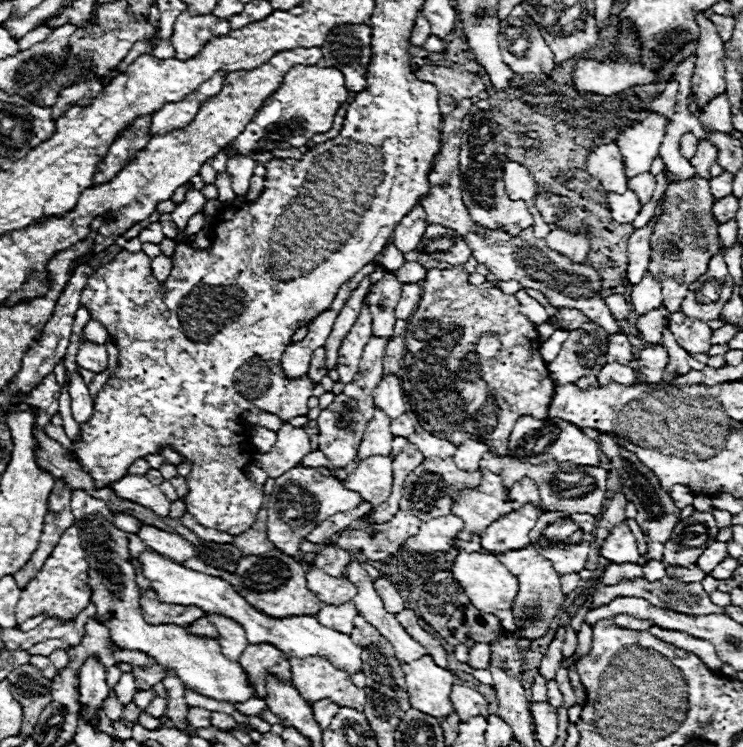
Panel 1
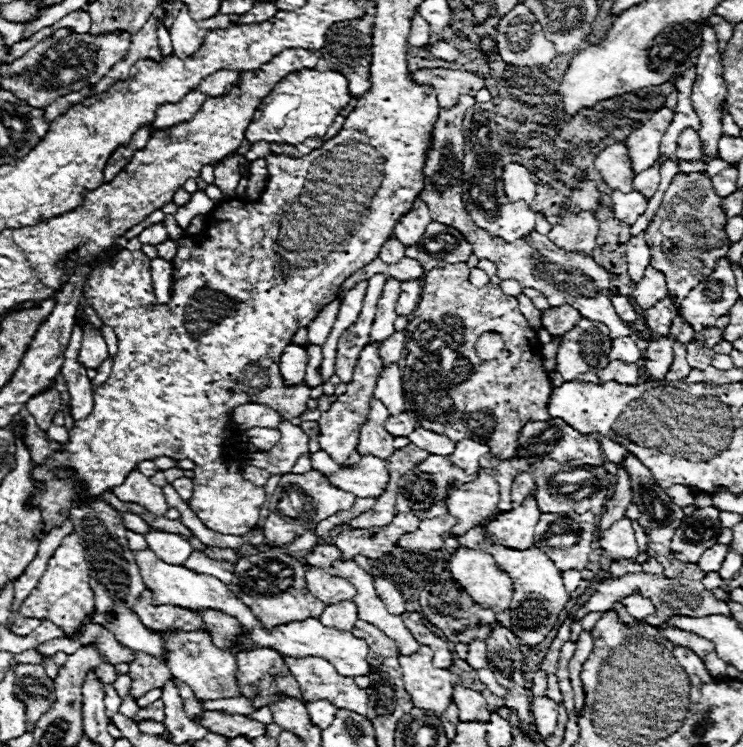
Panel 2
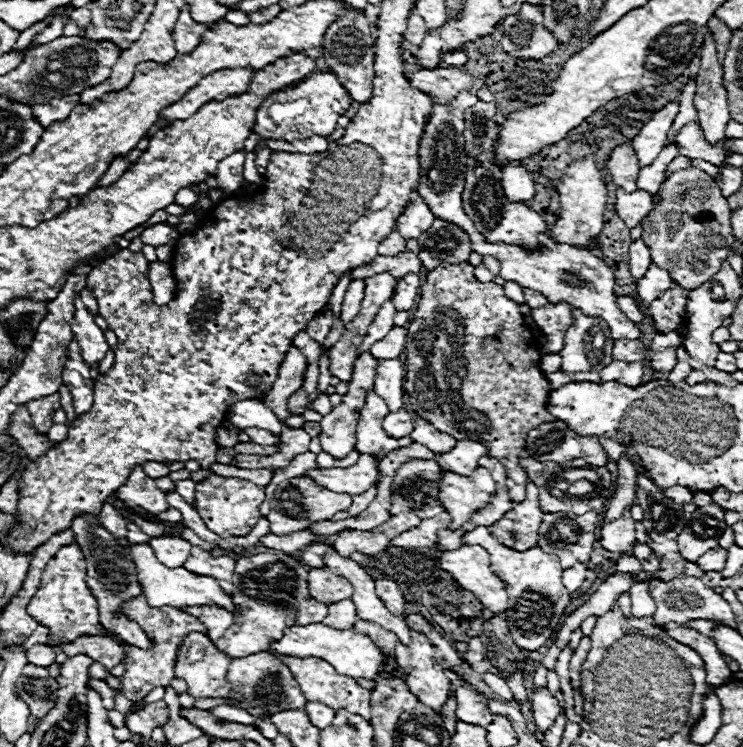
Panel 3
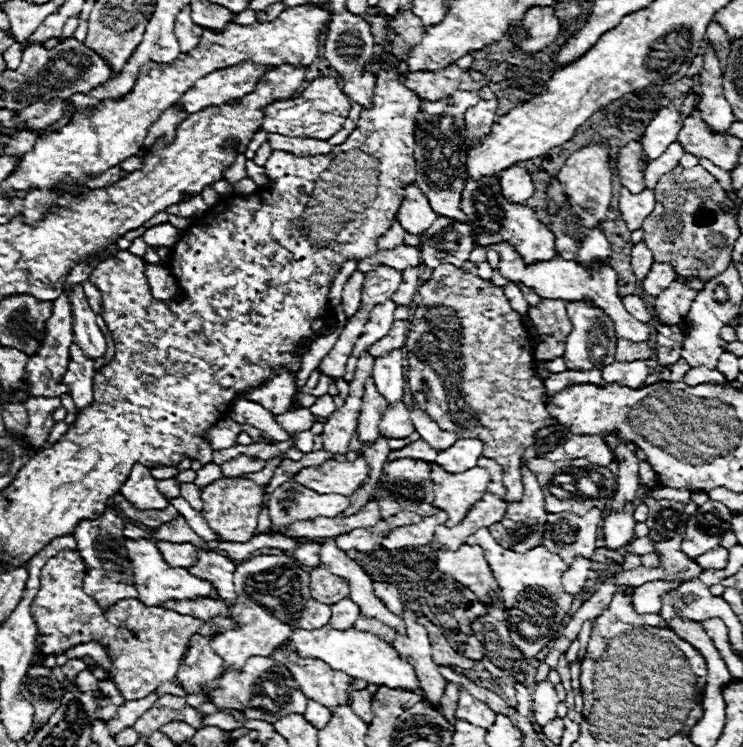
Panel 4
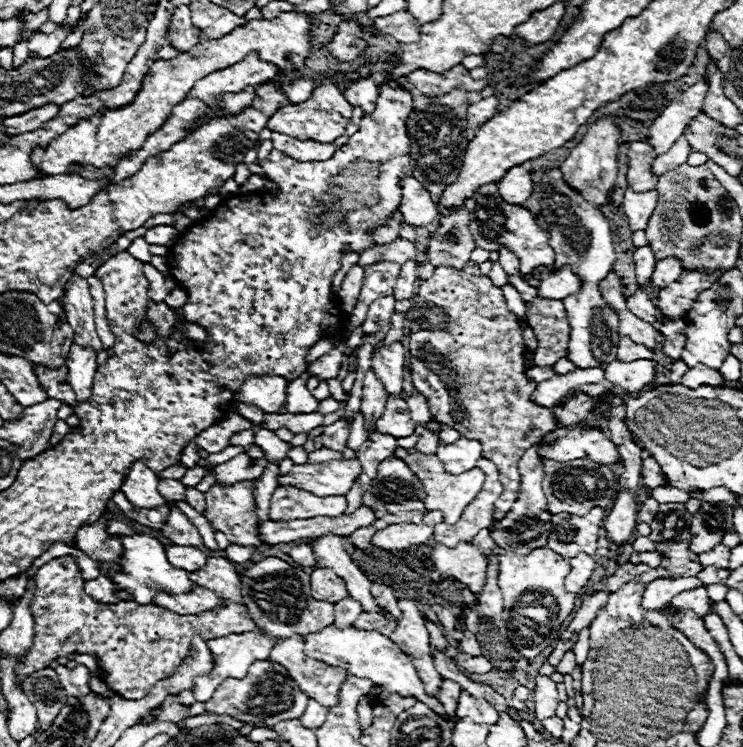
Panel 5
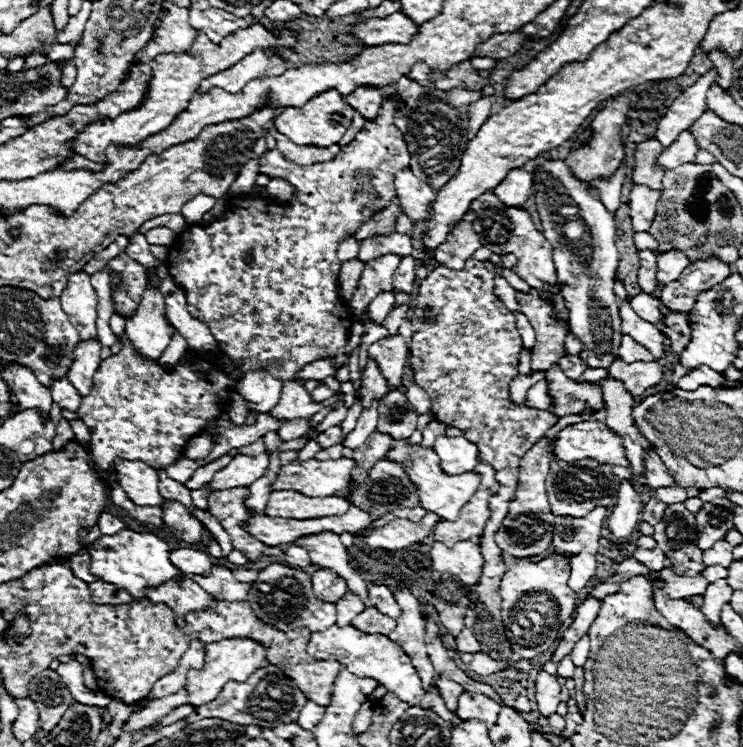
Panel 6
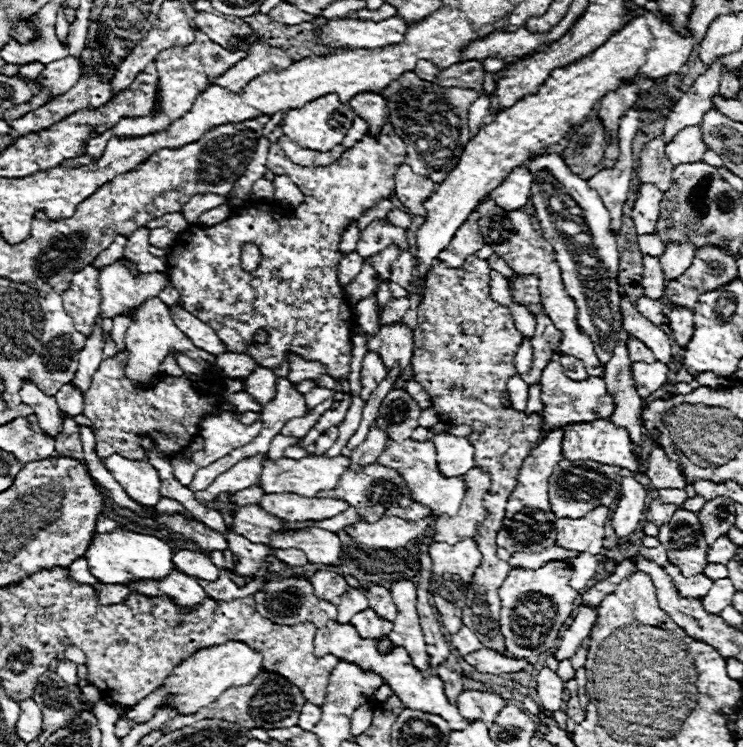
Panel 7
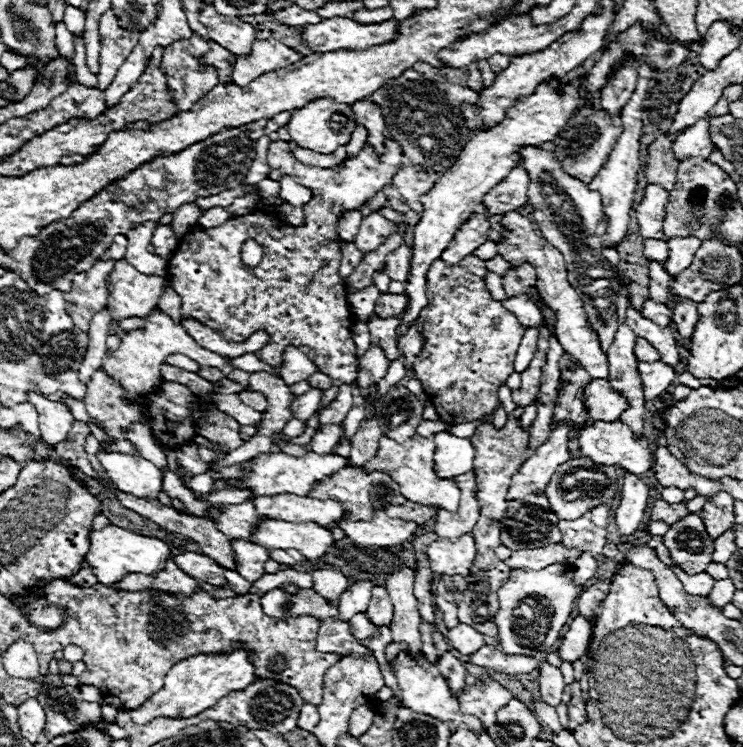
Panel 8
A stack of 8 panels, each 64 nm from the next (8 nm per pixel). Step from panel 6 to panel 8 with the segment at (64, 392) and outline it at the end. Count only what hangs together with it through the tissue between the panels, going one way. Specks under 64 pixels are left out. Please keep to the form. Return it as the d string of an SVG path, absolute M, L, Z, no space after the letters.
M62 396L62 402L68 406L68 410L72 412L72 416L74 416L76 420L82 420L82 422L92 420L92 418L88 416L88 412L86 412L82 400L74 400L74 398L70 398L70 396Z

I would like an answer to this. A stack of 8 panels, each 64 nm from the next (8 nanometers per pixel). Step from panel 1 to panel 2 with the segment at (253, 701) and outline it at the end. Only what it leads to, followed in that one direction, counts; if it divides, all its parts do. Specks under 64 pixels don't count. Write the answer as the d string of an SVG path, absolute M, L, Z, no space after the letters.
M234 698L234 700L208 700L202 704L206 710L226 710L226 712L232 712L232 714L252 714L256 712L252 700L246 700L246 698Z

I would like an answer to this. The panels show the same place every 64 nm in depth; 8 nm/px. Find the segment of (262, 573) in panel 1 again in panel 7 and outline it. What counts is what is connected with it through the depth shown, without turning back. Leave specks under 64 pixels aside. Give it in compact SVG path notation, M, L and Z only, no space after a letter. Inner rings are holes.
M286 578L286 580L270 580L266 582L258 592L254 592L254 606L258 608L260 616L266 616L268 620L274 620L274 624L288 624L294 626L298 622L312 622L316 628L324 628L330 620L336 620L336 606L318 600L314 596L310 580L302 578ZM226 642L220 646L202 648L172 670L166 686L158 688L158 692L152 692L150 696L146 696L146 700L140 700L140 704L130 708L130 712L126 712L126 716L136 720L138 724L148 722L154 716L156 706L162 702L162 698L166 694L174 694L172 708L178 708L180 714L192 714L192 712L212 704L226 688L248 684L262 670L260 664L262 664L262 654L254 652L254 648L250 648L244 642Z

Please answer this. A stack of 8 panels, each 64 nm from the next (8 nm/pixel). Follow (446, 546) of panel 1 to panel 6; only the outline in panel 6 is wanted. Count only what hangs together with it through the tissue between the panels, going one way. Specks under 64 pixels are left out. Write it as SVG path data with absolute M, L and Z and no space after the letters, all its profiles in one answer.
M428 512L418 523L396 518L396 520L388 522L386 526L372 530L370 536L366 536L362 540L372 550L376 550L376 548L382 548L382 550L402 550L402 548L418 544L426 536L430 536L432 528L434 528L434 524L438 520L440 520L440 516L434 514L434 512Z

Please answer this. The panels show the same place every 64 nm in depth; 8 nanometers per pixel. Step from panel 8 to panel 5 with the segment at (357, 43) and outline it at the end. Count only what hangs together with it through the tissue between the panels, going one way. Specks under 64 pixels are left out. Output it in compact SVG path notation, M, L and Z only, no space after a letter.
M396 12L386 18L376 18L374 28L378 32L394 36L402 44L412 44L420 40L420 24L410 16L410 12Z

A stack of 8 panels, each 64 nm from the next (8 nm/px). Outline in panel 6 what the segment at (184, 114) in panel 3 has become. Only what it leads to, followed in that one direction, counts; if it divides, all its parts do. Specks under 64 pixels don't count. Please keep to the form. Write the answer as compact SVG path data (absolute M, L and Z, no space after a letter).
M256 48L250 56L246 56L226 72L218 72L202 80L202 84L198 86L198 94L206 94L210 88L222 88L230 94L236 94L250 80L278 76L282 72L286 72L286 62L282 58L268 58L260 48Z

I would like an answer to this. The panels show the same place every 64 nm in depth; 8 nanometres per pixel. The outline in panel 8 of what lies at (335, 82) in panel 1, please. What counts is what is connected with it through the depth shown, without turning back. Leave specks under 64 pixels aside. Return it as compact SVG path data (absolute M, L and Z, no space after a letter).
M318 98L318 100L312 100L310 104L306 104L304 108L294 110L290 116L290 122L286 124L286 130L300 148L308 148L308 150L314 150L320 154L330 154L338 146L348 144L354 126L356 126L356 120L354 120L354 112L352 112L350 104L338 104L332 98Z

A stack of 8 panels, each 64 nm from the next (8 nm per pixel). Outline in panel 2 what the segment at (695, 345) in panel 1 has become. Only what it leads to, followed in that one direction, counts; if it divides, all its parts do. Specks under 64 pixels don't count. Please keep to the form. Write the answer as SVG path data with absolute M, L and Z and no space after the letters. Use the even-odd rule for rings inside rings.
M676 316L676 318L674 318L674 328L670 330L670 334L672 334L678 342L682 342L682 344L694 342L694 330L692 330L692 326L690 326L682 316ZM704 328L702 338L704 338L704 346L712 348L714 344L718 344L722 340L722 330L720 328Z

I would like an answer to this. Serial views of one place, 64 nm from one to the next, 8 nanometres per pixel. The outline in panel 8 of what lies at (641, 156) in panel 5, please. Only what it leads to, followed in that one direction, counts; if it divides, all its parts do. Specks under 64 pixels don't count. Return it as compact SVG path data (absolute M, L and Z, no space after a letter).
M662 134L648 146L648 154L646 154L646 180L666 190L674 188L676 170L680 164L670 152L670 146L672 146L672 140Z

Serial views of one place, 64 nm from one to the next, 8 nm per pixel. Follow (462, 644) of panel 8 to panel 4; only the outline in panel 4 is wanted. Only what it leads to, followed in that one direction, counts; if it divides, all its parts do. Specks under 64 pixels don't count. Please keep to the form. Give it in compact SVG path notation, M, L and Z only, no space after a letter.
M468 636L466 640L466 650L462 652L466 658L470 660L482 660L484 658L484 646L482 642L478 642L474 636Z

